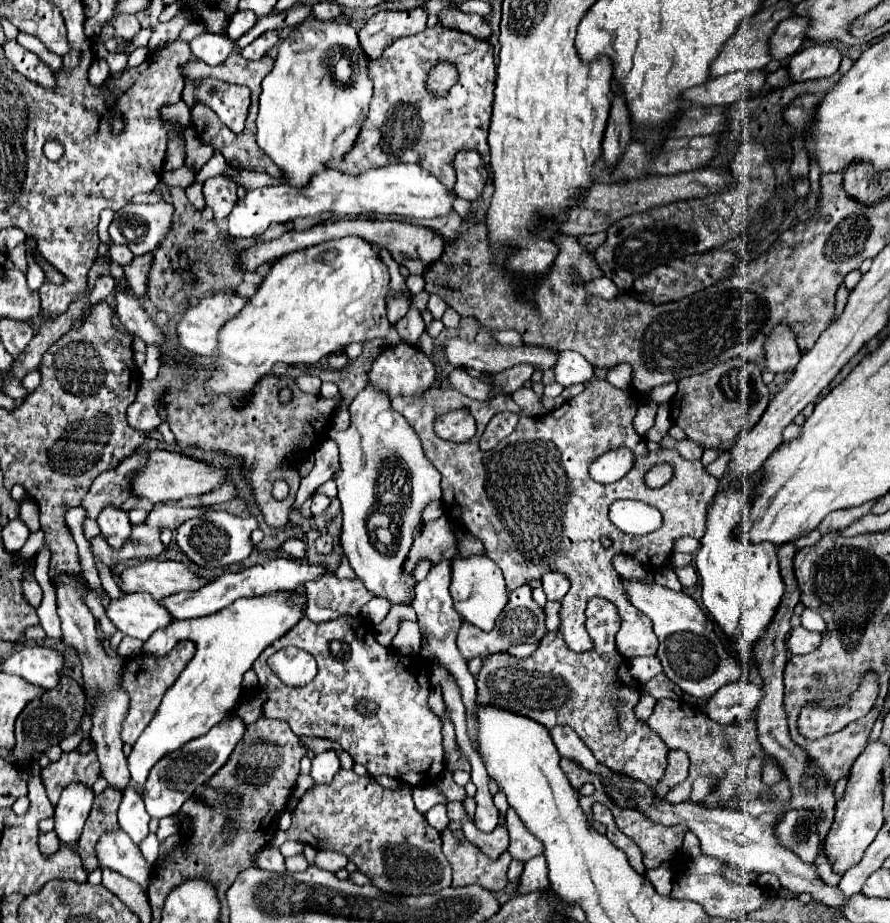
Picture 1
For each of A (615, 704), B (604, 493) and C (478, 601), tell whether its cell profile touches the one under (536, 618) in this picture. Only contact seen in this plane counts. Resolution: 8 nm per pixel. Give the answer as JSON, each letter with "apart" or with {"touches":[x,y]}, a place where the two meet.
{"A":{"touches":[494,653]},"B":{"touches":[518,587]},"C":{"touches":[493,624]}}

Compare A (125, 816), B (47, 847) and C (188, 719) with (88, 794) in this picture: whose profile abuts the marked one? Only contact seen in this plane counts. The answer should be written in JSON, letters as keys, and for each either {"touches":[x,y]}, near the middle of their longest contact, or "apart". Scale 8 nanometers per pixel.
{"A":"apart","B":{"touches":[57,837]},"C":"apart"}

